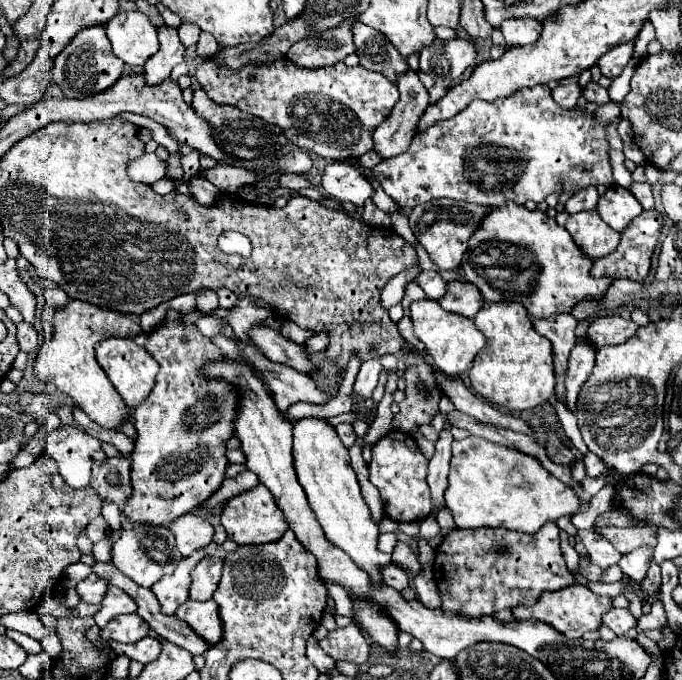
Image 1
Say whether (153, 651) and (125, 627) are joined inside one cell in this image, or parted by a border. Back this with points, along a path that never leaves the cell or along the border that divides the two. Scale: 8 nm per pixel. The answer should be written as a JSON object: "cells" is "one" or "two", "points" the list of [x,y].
{"cells":"two","points":[[111,641],[116,641],[119,643],[136,643],[137,641],[143,639],[143,637],[148,636]]}

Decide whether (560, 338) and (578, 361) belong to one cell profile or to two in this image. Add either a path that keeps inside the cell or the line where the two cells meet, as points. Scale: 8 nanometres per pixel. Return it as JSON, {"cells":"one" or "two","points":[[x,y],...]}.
{"cells":"two","points":[[571,351],[572,348],[576,345],[577,341]]}

